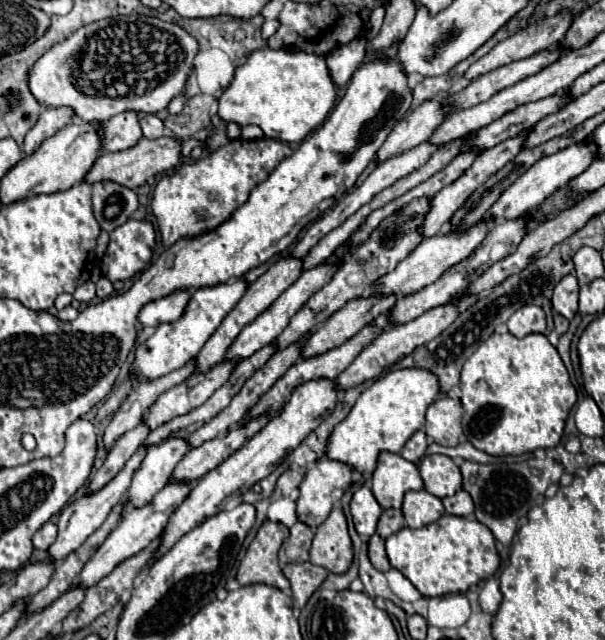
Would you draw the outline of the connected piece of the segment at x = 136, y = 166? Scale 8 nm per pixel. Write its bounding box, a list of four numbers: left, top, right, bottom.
[85,137,181,189]

